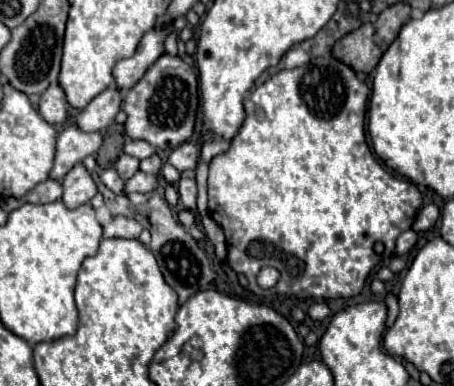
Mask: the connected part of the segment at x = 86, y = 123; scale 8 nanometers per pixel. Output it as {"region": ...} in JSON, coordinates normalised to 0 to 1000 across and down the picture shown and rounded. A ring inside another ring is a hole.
{"region":[[[253,225],[231,231],[165,303],[165,324],[192,345],[214,345],[236,334],[236,324],[249,319],[267,277],[267,256],[271,246]]]}

